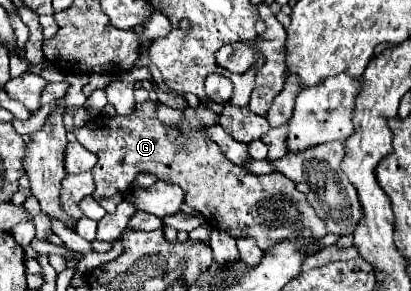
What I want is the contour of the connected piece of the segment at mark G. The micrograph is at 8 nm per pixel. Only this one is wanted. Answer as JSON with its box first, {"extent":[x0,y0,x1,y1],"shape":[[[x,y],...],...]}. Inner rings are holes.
{"extent":[63,99,327,251],"shape":[[[147,99],[137,103],[131,119],[99,115],[77,129],[72,115],[64,113],[63,122],[66,130],[75,133],[77,141],[99,159],[91,171],[95,179],[93,199],[107,213],[115,211],[135,175],[147,171],[167,183],[179,185],[185,193],[185,203],[199,211],[211,227],[215,221],[219,229],[229,231],[233,237],[249,235],[263,251],[283,239],[295,241],[305,227],[311,229],[315,237],[323,239],[327,235],[325,223],[315,215],[305,195],[295,189],[291,179],[281,173],[251,175],[227,161],[219,147],[213,141],[207,141],[205,133],[199,133],[205,127],[217,125],[217,117],[219,115],[203,103],[199,103],[199,107],[173,109],[165,103]],[[175,125],[179,125],[181,131],[175,131]]]}

